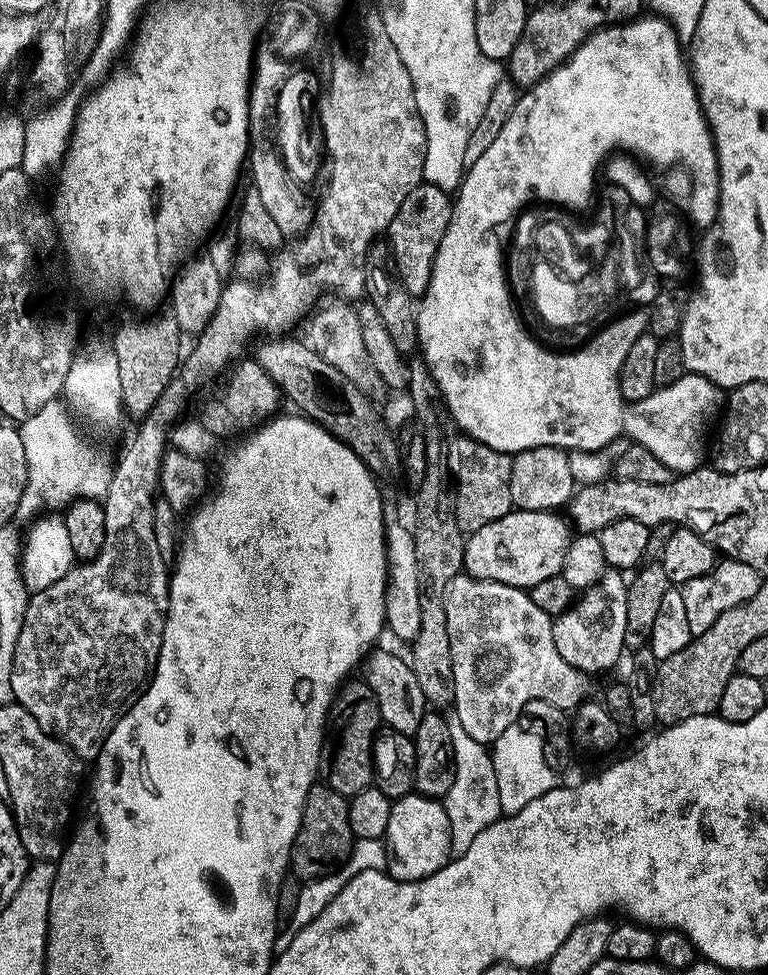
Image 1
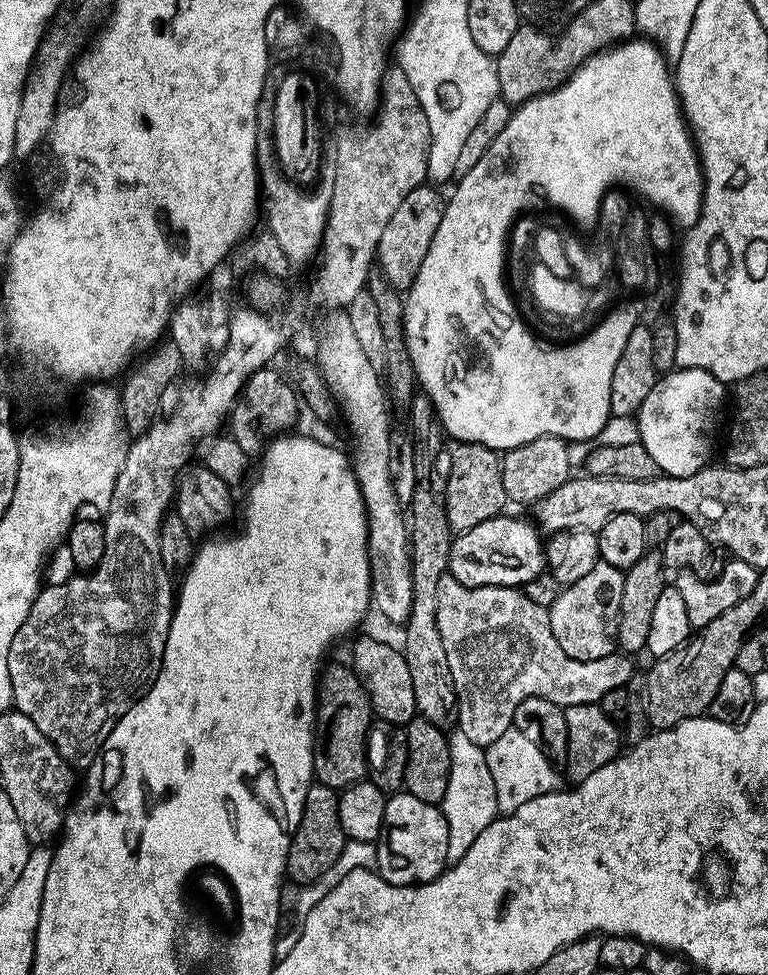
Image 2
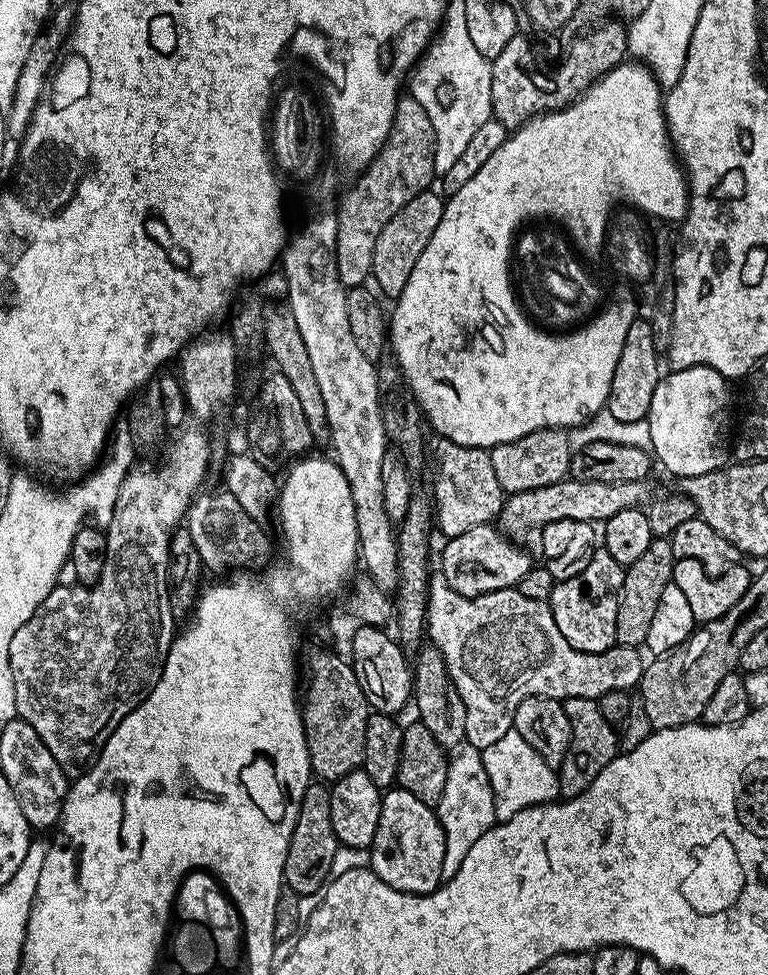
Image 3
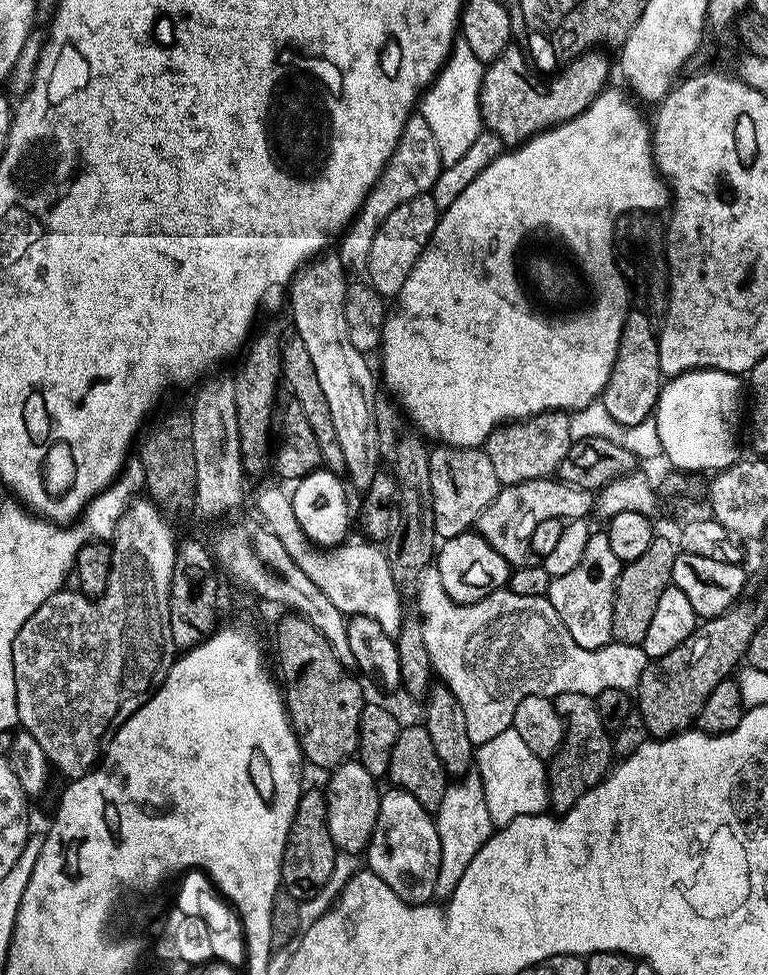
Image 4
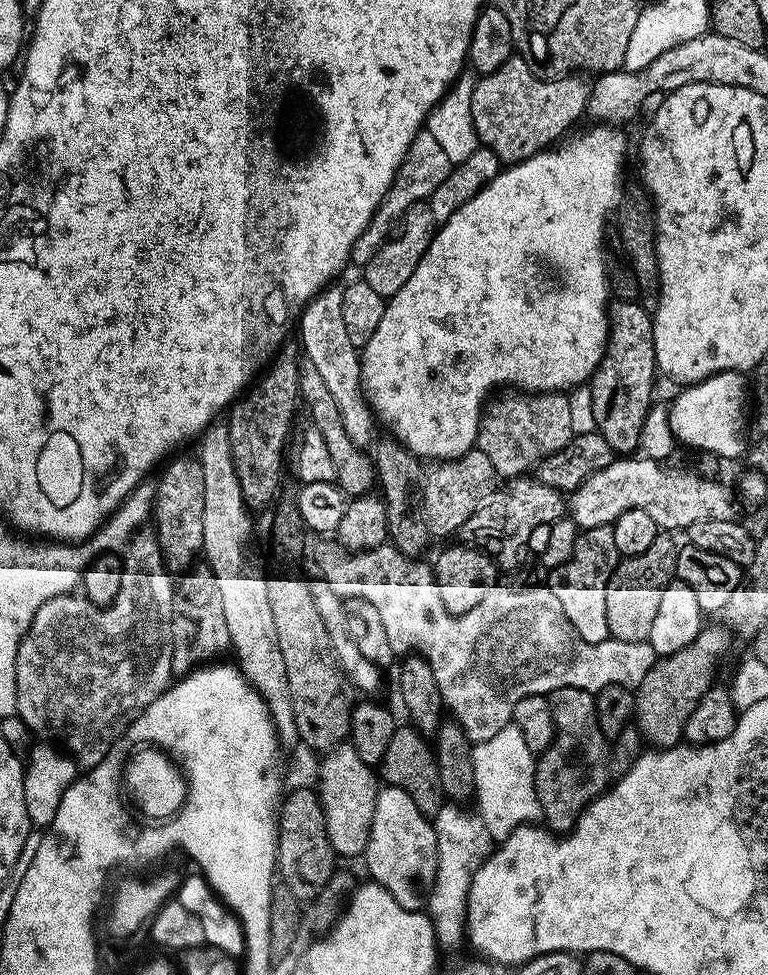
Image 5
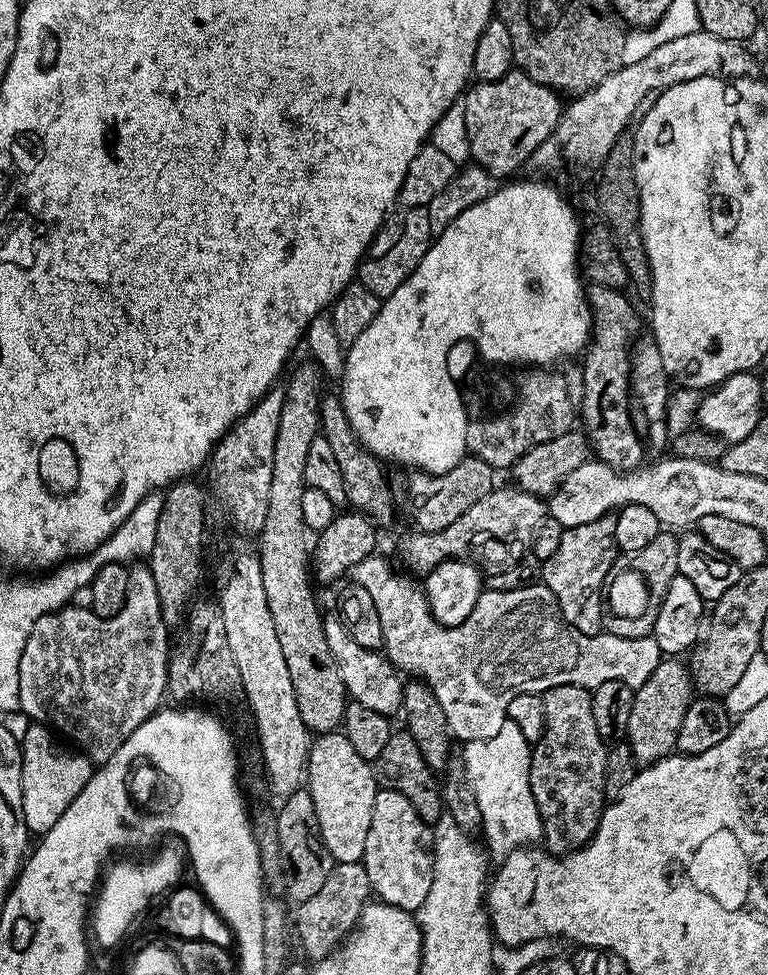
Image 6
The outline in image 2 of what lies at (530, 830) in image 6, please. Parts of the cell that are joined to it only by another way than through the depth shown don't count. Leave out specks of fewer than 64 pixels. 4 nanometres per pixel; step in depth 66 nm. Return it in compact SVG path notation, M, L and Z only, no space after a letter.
M510 727L506 730L506 734L494 738L494 742L488 745L485 756L491 777L494 778L494 794L498 798L500 814L518 810L518 806L530 802L530 798L542 798L542 794L550 794L561 787L560 776L556 773L559 772L557 765L550 763L546 754L542 754L542 750L538 750L538 746L534 746L534 742L530 742L530 738L526 738L526 734L522 734L517 728Z

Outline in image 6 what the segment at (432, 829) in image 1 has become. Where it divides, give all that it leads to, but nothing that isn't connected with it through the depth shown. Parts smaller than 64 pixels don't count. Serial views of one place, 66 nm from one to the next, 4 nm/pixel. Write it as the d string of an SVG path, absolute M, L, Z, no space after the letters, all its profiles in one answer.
M381 787L374 798L374 814L370 814L370 831L366 834L366 850L364 851L363 866L370 878L372 892L383 903L400 908L404 912L415 914L426 902L426 894L430 894L432 881L432 828L418 818L418 810L402 798L392 788Z

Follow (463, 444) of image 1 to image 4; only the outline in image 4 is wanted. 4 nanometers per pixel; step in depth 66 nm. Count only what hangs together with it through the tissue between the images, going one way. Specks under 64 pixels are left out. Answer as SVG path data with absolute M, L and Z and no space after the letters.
M436 446L429 451L426 465L428 474L426 480L430 484L433 495L434 526L436 535L441 541L454 538L458 534L469 531L475 525L479 515L495 500L502 485L498 482L498 474L494 474L494 466L485 454L483 447L478 448L449 448Z

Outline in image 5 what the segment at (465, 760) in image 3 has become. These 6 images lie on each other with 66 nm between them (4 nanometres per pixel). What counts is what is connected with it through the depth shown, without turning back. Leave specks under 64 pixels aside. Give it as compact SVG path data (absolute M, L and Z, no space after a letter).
M446 802L432 820L432 828L436 832L438 866L432 893L428 895L426 915L432 921L436 942L441 949L456 948L460 943L465 943L470 882L494 847L490 830L486 830L482 818L475 811L468 810L467 807Z

